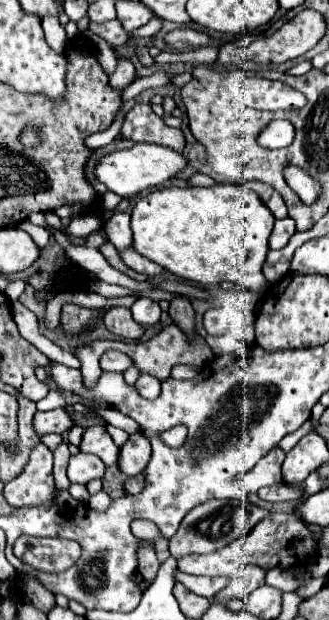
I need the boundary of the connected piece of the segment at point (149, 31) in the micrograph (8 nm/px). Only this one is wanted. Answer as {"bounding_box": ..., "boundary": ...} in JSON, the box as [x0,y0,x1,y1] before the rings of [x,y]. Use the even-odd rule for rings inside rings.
{"bounding_box":[132,17,162,39],"boundary":[[[152,17],[150,23],[146,23],[144,27],[136,29],[136,31],[132,31],[132,37],[136,37],[136,39],[140,39],[140,37],[154,37],[160,31],[160,27],[162,27],[162,21],[158,17]]]}

